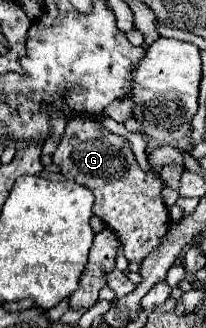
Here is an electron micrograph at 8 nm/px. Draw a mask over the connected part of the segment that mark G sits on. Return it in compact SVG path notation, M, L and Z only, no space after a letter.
M72 118L66 124L64 138L52 154L52 160L60 166L62 174L86 186L94 194L92 212L118 234L128 260L144 260L162 242L170 226L168 208L160 194L162 182L156 174L144 172L136 164L126 138L108 132L96 120Z

